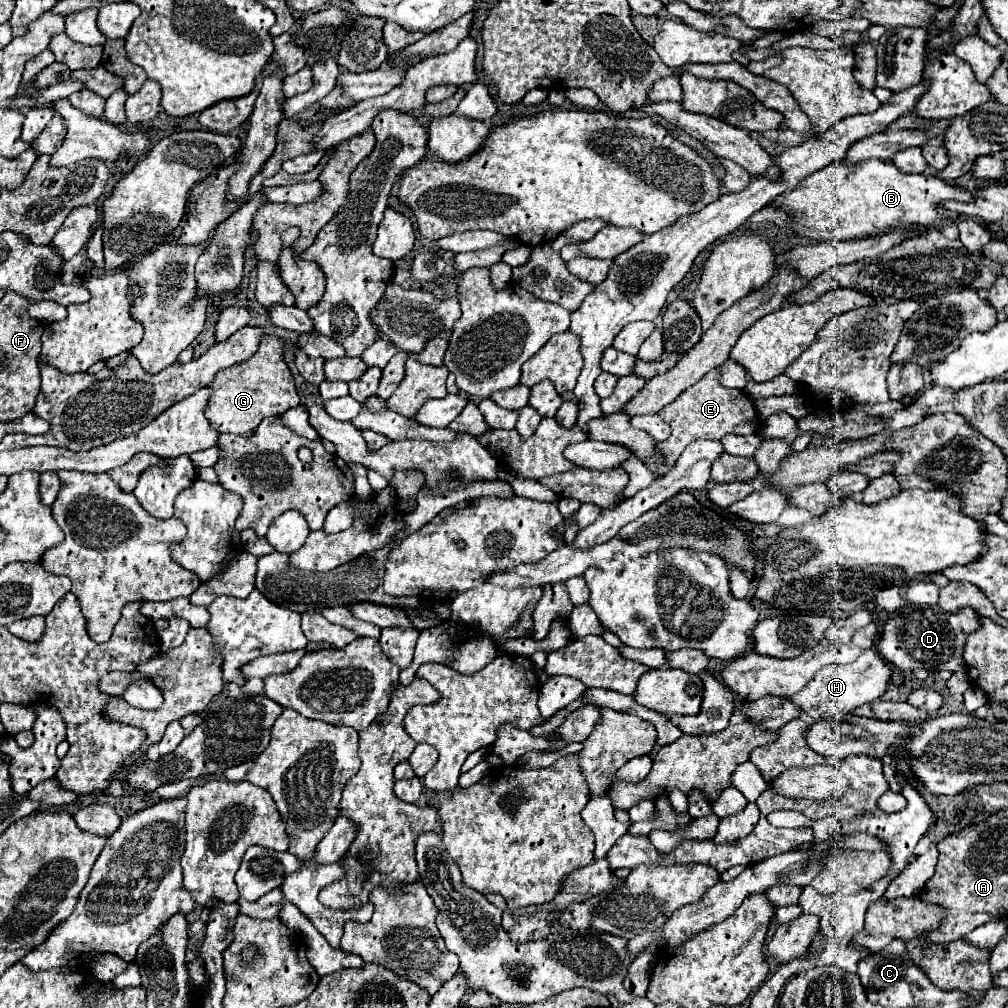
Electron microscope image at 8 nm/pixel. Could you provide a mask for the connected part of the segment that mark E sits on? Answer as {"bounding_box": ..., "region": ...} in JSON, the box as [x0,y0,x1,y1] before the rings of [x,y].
{"bounding_box":[659,369,761,465],"region":[[[717,369],[709,371],[695,385],[691,385],[687,391],[683,391],[679,399],[675,399],[671,405],[667,405],[659,411],[659,415],[673,429],[671,437],[667,441],[659,443],[659,453],[663,453],[663,457],[667,457],[667,465],[673,465],[679,459],[679,455],[683,453],[683,449],[689,443],[693,443],[695,439],[721,439],[729,433],[747,435],[747,433],[755,433],[759,429],[761,421],[757,419],[753,401],[749,397],[745,397],[743,391],[739,391],[739,389],[721,387],[717,377],[719,377]]]}

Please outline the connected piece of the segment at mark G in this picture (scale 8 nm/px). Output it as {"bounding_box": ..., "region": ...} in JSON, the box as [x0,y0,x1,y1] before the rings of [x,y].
{"bounding_box":[205,335,299,437],"region":[[[263,335],[259,341],[257,353],[245,361],[243,365],[233,365],[215,375],[215,379],[207,385],[213,389],[205,417],[209,419],[211,427],[219,433],[235,433],[243,437],[251,437],[263,417],[283,415],[287,409],[299,405],[299,395],[295,389],[293,375],[283,361],[283,343],[277,337]]]}

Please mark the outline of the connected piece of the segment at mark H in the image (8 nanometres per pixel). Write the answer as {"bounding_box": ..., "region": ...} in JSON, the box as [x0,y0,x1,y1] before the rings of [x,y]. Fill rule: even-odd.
{"bounding_box":[791,647,891,719],"region":[[[875,647],[865,649],[853,663],[849,665],[825,665],[815,673],[815,677],[795,695],[791,695],[791,701],[811,719],[831,719],[835,715],[851,713],[853,709],[871,703],[879,699],[889,683],[891,667],[875,653]]]}

